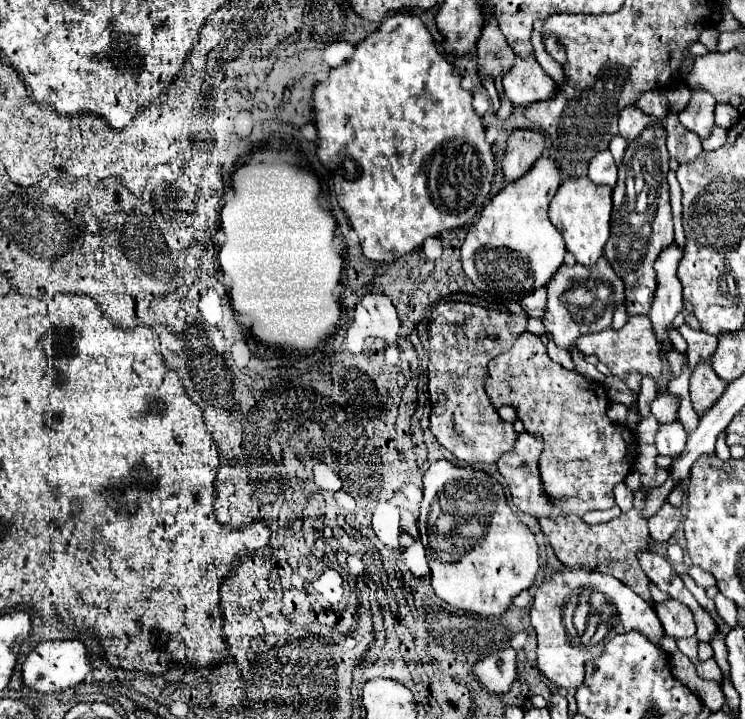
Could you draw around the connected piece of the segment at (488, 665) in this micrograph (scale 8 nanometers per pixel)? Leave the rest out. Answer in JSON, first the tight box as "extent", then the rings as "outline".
{"extent":[474,650,516,694],"outline":[[[504,650],[476,662],[474,672],[490,694],[504,694],[516,676],[516,652]]]}

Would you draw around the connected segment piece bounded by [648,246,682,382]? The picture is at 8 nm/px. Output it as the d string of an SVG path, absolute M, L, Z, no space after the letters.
M670 246L656 260L658 288L656 288L654 302L652 302L652 308L648 312L648 318L652 320L656 340L660 344L660 360L662 360L660 382L670 382L668 352L674 350L674 344L670 340L668 330L672 328L676 314L682 310L682 286L680 286L680 280L676 276L676 266L678 266L680 258L682 258L682 252L676 246Z

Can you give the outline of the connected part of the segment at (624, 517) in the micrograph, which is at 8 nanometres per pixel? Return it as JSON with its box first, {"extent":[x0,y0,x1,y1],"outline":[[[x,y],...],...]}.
{"extent":[538,490,654,606],"outline":[[[636,490],[632,508],[628,512],[622,512],[618,518],[604,522],[604,524],[590,526],[578,516],[540,518],[538,522],[540,522],[540,528],[546,536],[546,540],[552,544],[558,560],[566,568],[588,568],[588,570],[612,574],[618,580],[622,580],[626,586],[630,586],[636,594],[640,594],[646,602],[650,602],[650,606],[654,606],[654,600],[650,596],[650,580],[644,574],[644,570],[640,568],[638,558],[636,558],[638,550],[646,548],[646,538],[648,538],[648,524],[646,524],[646,518],[642,516],[644,504],[646,504],[646,494]]]}

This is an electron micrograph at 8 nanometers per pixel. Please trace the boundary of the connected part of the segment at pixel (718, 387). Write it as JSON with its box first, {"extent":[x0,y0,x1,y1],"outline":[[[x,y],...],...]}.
{"extent":[690,360,726,414],"outline":[[[698,360],[690,376],[690,398],[696,414],[704,414],[716,398],[726,390],[726,384],[716,376],[708,360]]]}

